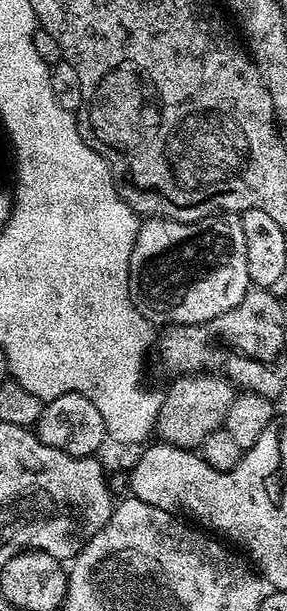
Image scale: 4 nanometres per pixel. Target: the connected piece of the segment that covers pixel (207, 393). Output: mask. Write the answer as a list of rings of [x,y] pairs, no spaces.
[[[221,373],[178,374],[173,381],[161,401],[156,434],[160,442],[173,447],[200,448],[216,430],[224,428],[227,409],[233,404],[234,386]]]

